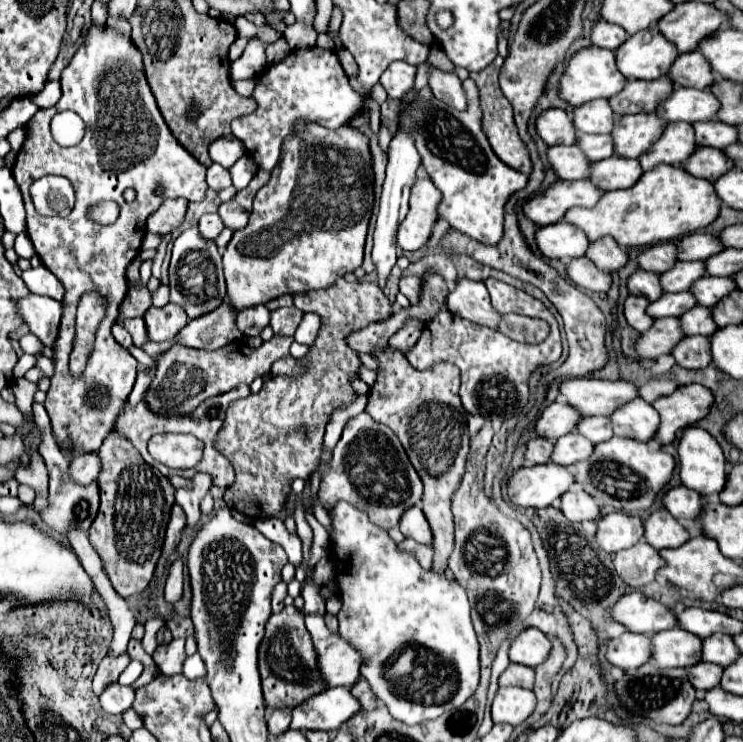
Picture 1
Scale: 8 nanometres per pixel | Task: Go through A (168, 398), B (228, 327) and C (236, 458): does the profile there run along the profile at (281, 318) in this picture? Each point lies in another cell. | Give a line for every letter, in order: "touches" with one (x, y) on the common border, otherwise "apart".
A: touches (283, 334)
B: apart
C: touches (299, 309)

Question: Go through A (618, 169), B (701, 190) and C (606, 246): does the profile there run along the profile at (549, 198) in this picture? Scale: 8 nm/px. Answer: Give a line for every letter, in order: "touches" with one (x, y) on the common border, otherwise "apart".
A: touches (597, 185)
B: touches (584, 207)
C: apart

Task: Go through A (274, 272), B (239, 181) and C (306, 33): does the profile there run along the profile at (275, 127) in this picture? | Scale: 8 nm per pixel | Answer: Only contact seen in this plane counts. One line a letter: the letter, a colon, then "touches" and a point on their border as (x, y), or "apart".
A: touches (292, 132)
B: touches (253, 160)
C: touches (304, 47)

